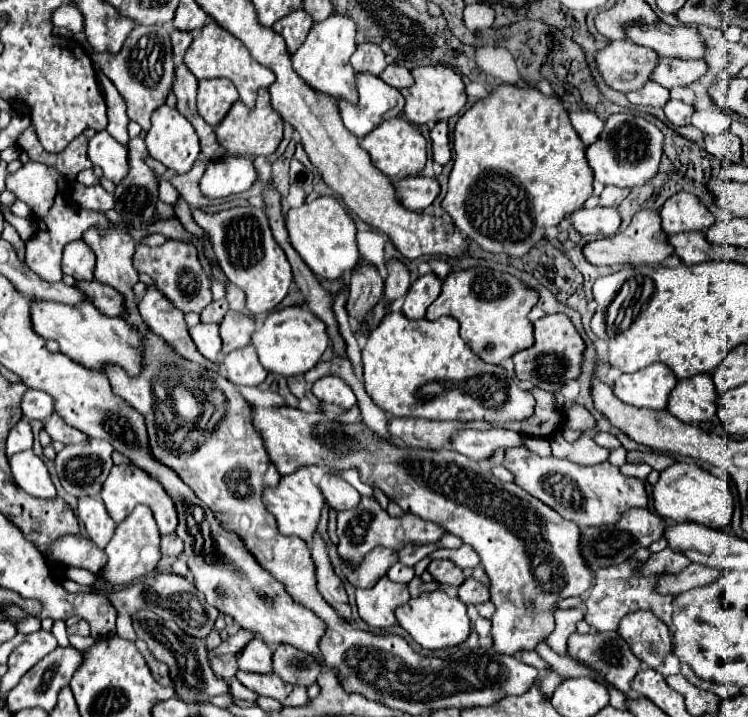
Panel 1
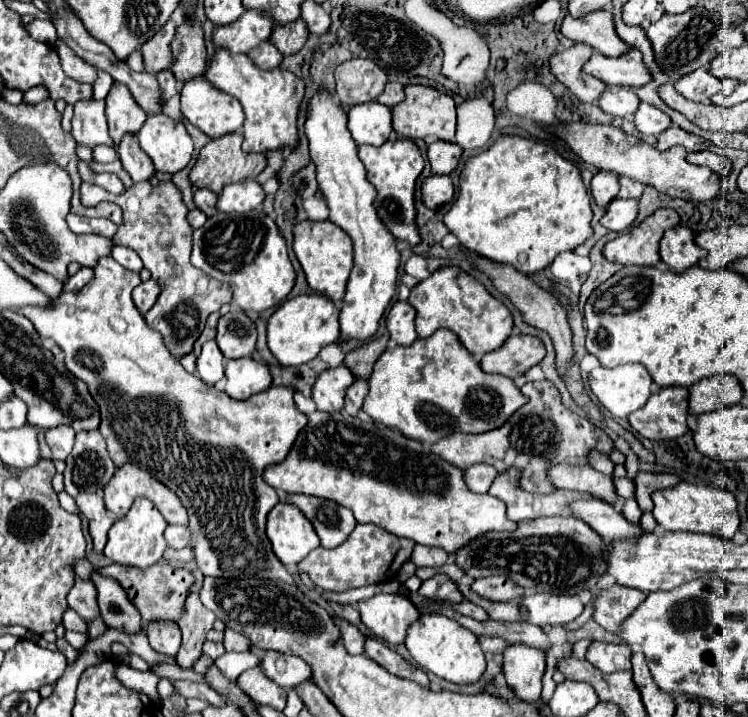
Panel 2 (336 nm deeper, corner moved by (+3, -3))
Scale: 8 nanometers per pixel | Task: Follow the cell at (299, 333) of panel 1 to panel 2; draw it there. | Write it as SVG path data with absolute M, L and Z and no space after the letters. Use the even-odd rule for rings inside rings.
M319 293L297 295L283 301L267 321L267 345L281 365L301 365L339 337L339 309L329 297Z

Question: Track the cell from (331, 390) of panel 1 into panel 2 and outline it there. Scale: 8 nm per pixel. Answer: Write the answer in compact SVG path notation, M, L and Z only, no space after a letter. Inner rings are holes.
M345 365L325 369L313 385L313 401L317 403L317 409L319 411L341 411L343 399L353 381L355 377Z

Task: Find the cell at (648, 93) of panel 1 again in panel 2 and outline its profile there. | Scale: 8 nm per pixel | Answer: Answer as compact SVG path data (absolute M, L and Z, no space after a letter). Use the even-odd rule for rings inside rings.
M607 87L607 89L601 93L601 97L597 99L597 105L599 105L605 113L609 113L609 115L613 115L613 117L627 117L627 115L631 115L631 109L637 111L639 99L637 99L637 95L635 95L631 89L627 89L627 87Z

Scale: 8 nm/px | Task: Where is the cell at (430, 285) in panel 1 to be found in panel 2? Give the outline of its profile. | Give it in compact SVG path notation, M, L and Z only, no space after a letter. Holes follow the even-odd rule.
M397 301L385 317L385 325L391 341L399 345L411 345L417 339L415 333L415 309L407 301Z

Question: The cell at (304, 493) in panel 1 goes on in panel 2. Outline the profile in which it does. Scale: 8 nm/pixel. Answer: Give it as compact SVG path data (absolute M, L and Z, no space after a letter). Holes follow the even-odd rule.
M277 503L267 517L267 537L273 553L285 567L301 563L313 549L319 547L317 533L309 519L289 503Z

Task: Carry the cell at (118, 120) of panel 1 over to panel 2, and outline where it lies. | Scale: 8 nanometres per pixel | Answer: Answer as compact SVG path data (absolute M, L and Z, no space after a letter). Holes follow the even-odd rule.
M101 145L101 147L93 149L93 159L99 161L99 163L109 163L109 161L117 159L117 153L109 145Z

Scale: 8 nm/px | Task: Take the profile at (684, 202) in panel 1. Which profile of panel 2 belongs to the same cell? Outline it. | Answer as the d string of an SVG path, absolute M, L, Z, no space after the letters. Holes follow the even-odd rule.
M675 227L663 233L659 243L661 261L675 273L683 273L685 269L699 263L705 257L705 251L697 247L693 239L693 231L687 227Z

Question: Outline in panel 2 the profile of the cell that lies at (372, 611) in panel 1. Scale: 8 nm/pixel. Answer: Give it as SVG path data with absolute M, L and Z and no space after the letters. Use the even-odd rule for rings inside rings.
M375 595L357 605L361 623L389 645L403 643L409 625L419 619L417 607L405 595Z

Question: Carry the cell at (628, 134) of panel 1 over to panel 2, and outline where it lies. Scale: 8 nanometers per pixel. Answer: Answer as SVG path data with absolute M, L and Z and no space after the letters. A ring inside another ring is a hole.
M599 171L591 181L591 193L595 203L601 209L607 209L607 205L617 197L619 193L619 175L609 171Z

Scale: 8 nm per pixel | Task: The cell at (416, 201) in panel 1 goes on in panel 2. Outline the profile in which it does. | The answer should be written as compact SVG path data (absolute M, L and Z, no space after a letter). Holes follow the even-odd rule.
M431 175L423 181L423 201L429 209L439 209L449 203L455 195L455 187L451 177L447 175Z

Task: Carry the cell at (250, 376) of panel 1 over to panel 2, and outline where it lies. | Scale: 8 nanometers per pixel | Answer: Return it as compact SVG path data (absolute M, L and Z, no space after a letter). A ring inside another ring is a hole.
M251 357L227 361L225 377L227 377L225 391L233 399L249 399L251 395L271 387L269 367Z

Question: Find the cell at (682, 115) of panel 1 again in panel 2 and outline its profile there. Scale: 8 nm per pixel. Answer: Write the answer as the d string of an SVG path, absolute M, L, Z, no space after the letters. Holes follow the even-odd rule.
M639 103L639 109L635 111L635 127L637 127L639 133L657 137L669 125L671 125L671 121L669 121L669 117L663 111L655 109L649 103Z

